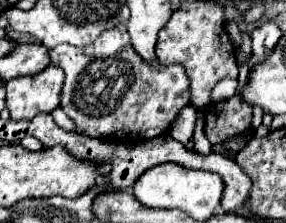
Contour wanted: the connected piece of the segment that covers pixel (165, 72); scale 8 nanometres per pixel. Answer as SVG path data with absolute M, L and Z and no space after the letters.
M125 24L101 32L89 46L57 46L49 50L49 56L51 64L65 70L61 108L85 136L151 140L169 132L181 108L189 106L189 76L185 68L143 62L131 46Z

